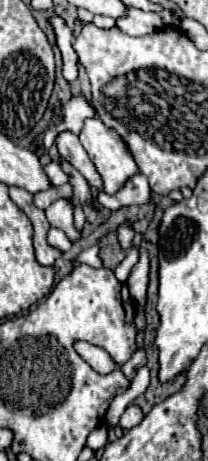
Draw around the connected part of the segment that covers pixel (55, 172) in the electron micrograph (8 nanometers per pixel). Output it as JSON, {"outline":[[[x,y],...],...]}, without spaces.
{"outline":[[[50,161],[46,165],[46,175],[50,177],[52,185],[64,185],[64,183],[68,183],[68,175],[64,173],[64,169],[60,167],[58,161]]]}

